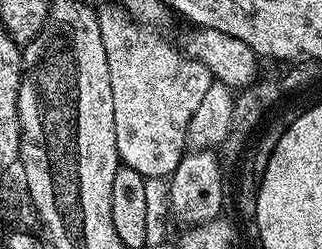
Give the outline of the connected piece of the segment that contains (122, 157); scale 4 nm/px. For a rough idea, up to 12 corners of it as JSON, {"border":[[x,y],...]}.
{"border":[[102,24],[121,165],[173,176],[208,67]]}

